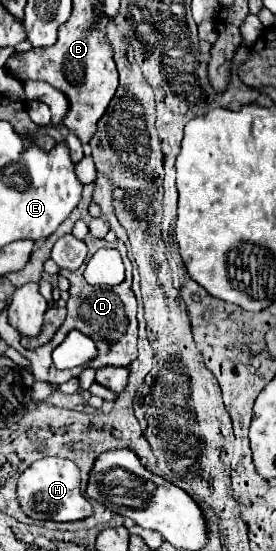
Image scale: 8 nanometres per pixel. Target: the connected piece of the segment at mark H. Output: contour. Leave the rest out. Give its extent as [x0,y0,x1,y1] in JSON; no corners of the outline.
[18,458,92,520]

